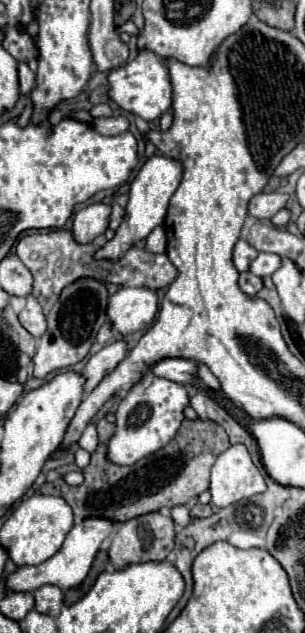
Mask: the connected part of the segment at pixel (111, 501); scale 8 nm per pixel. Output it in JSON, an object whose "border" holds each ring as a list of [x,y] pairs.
{"border":[[[100,419],[96,421],[98,429],[98,449],[92,453],[90,465],[82,471],[84,483],[80,487],[68,485],[62,477],[58,481],[46,481],[40,487],[42,495],[58,495],[68,501],[74,509],[76,519],[86,517],[108,517],[114,521],[128,521],[132,517],[160,511],[162,507],[176,507],[184,505],[190,499],[204,493],[210,485],[210,469],[220,453],[230,447],[226,431],[214,421],[202,419],[184,419],[176,437],[164,447],[144,457],[136,465],[118,467],[106,461],[106,443],[108,435],[114,433],[114,423]]]}

